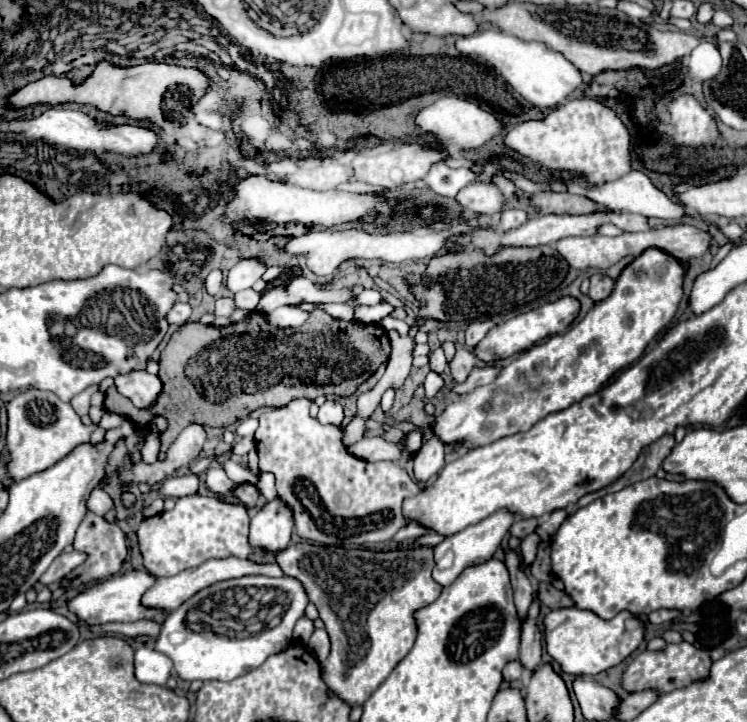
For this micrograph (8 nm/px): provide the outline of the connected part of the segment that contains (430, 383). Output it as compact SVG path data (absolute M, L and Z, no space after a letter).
M431 371L431 373L425 377L425 383L423 383L423 389L425 389L427 397L435 397L435 393L437 393L441 387L443 387L441 375L437 375L437 373Z

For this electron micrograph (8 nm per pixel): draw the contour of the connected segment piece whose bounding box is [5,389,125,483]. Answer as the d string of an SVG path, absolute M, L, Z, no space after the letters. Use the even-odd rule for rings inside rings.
M27 389L21 391L17 397L13 397L7 403L7 415L9 415L9 431L7 431L7 451L9 451L9 463L7 463L7 475L13 479L13 483L49 469L57 461L61 461L65 455L69 455L77 445L87 443L91 431L97 427L112 429L121 426L125 422L123 416L105 411L98 424L83 425L79 415L73 411L73 407L65 401L61 401L51 391L39 391L39 389Z

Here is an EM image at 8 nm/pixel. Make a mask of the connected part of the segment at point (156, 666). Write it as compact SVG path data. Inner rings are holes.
M141 647L135 651L135 675L141 683L165 685L171 671L173 663L169 663L167 655L161 655L151 647Z

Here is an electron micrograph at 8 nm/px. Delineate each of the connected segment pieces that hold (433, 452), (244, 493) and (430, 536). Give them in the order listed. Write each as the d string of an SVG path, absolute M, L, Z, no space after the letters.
M433 433L425 435L425 445L419 451L419 457L413 465L413 477L417 483L427 483L431 477L435 477L445 465L445 447L437 441Z
M241 483L231 491L233 497L237 497L245 507L255 507L257 499L259 499L259 489L251 483Z
M434 531L428 532L427 534L416 539L416 546L432 546L438 545L445 539L442 535L435 533Z

